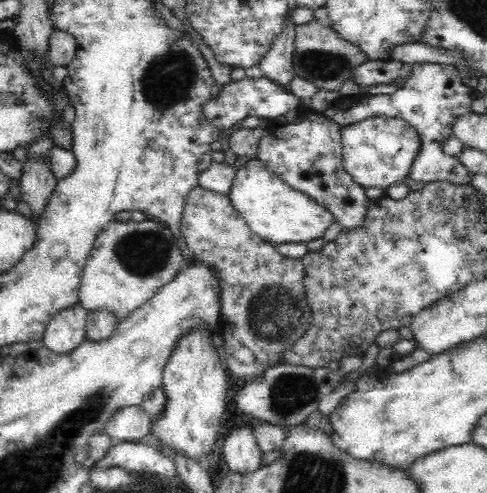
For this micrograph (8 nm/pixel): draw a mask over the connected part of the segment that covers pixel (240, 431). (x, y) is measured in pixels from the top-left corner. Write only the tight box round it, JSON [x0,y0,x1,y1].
[223,428,262,476]

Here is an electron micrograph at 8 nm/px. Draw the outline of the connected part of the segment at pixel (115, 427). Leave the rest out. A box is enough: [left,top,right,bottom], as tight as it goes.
[104,405,151,442]

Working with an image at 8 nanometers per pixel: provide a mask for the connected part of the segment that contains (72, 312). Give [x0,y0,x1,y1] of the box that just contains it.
[43,303,88,355]

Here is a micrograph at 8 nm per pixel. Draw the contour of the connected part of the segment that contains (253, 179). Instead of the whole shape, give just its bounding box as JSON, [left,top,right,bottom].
[228,160,335,245]

